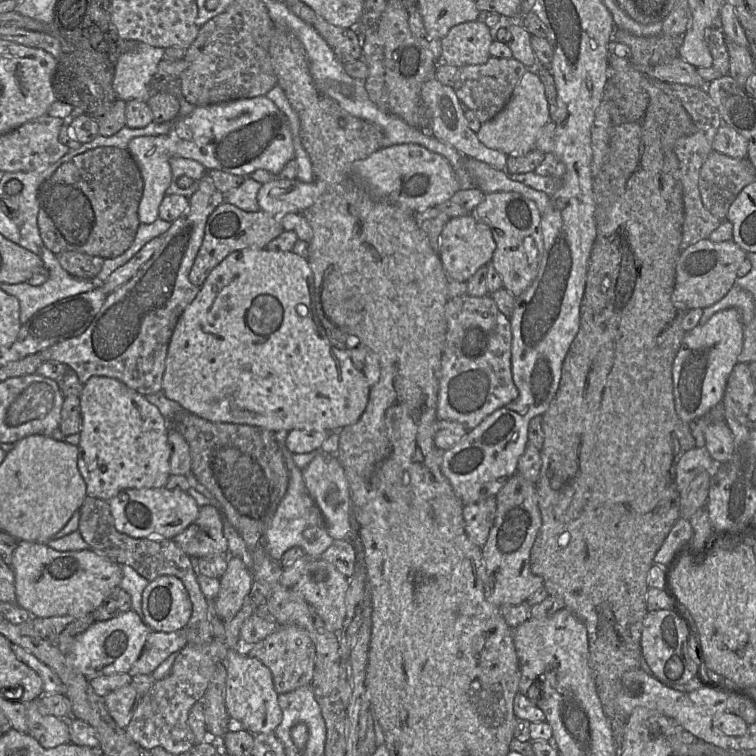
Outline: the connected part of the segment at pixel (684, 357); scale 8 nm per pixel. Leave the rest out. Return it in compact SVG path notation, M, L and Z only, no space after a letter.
M735 308L718 311L705 324L686 331L672 367L674 405L682 421L690 424L722 402L727 380L738 363L743 341L744 324Z

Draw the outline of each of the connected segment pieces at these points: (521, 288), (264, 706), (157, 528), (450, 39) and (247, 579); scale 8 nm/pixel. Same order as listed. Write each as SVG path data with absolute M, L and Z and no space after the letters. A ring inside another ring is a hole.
M516 192L485 194L473 214L486 223L496 242L491 264L502 279L503 288L514 297L521 295L534 281L543 255L541 213L534 201Z
M230 649L224 659L226 685L224 701L233 723L252 734L274 733L282 721L282 711L278 703L270 669L259 659Z
M162 488L126 489L107 501L115 528L133 538L172 539L198 517L200 507L186 491Z
M479 20L455 25L441 39L442 52L440 61L458 68L466 65L484 64L491 57L489 49L493 41L494 39L490 34L490 28Z
M228 556L227 568L219 580L220 589L214 599L214 612L223 622L229 622L246 602L254 577L239 557Z

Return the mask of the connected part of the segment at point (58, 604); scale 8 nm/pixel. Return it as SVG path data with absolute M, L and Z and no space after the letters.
M19 541L14 550L11 568L15 575L16 604L27 610L32 617L74 616L92 613L122 579L121 565L91 549L57 551L30 541Z

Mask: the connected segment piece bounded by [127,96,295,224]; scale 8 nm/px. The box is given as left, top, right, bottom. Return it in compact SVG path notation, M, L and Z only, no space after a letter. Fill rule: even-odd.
M266 96L239 99L207 106L196 106L189 115L177 117L173 121L174 125L167 134L135 137L128 144L127 150L137 162L144 181L144 190L138 208L138 219L143 224L151 224L159 218L159 206L172 180L170 166L170 159L172 157L196 160L208 171L217 169L249 177L259 169L278 174L295 156L289 119Z

